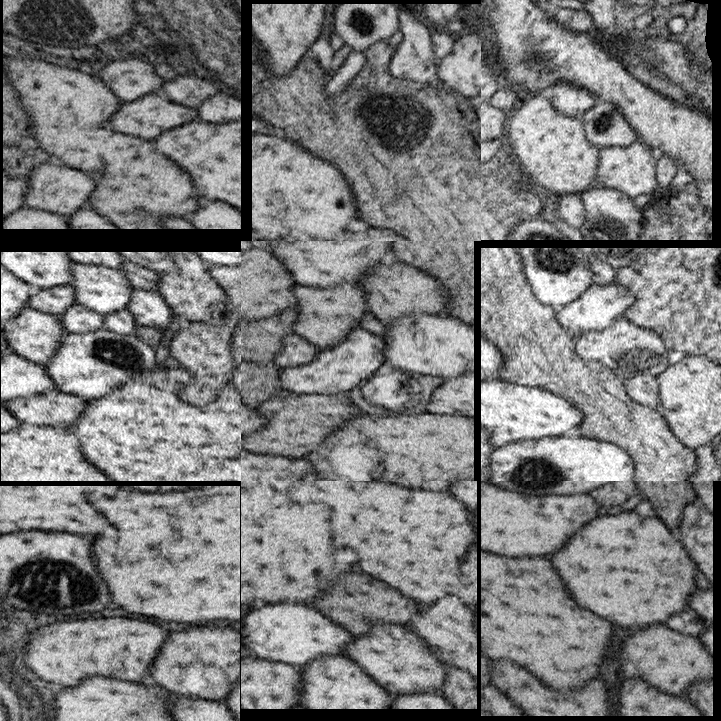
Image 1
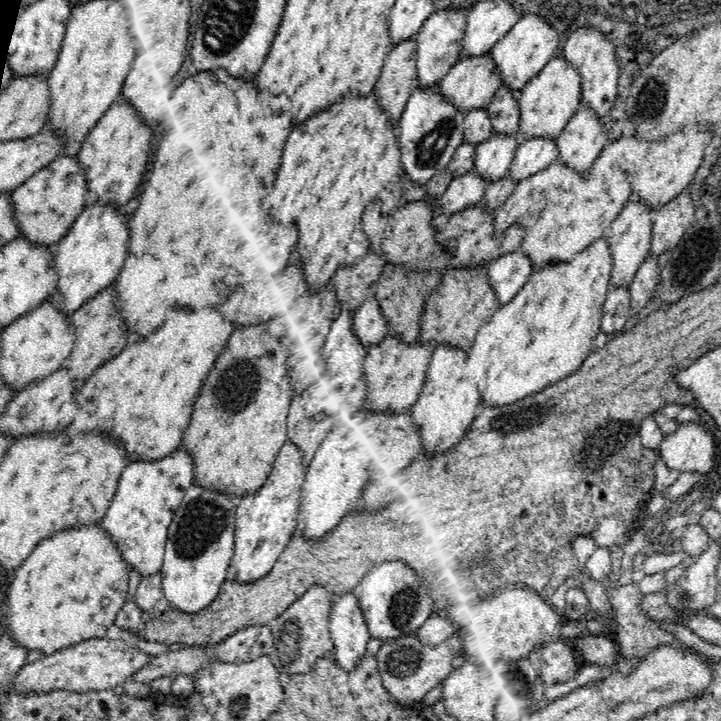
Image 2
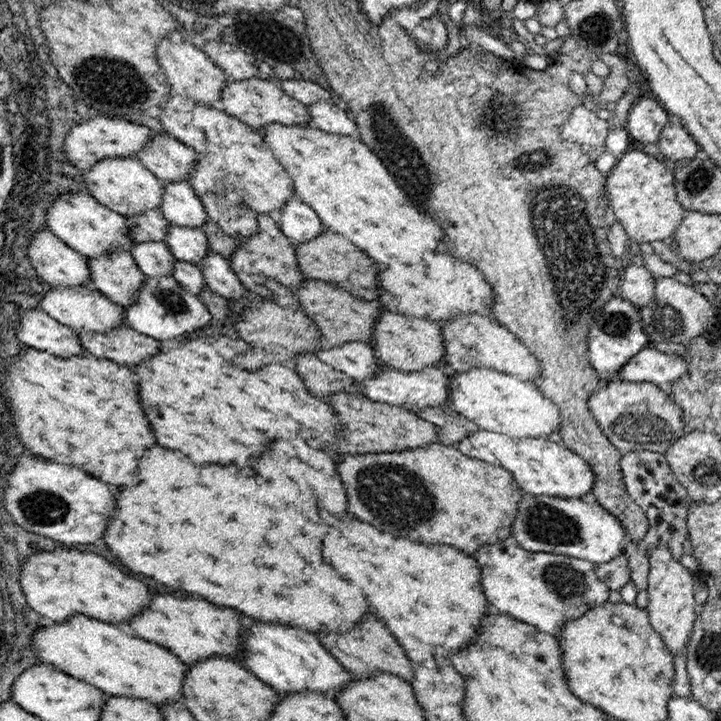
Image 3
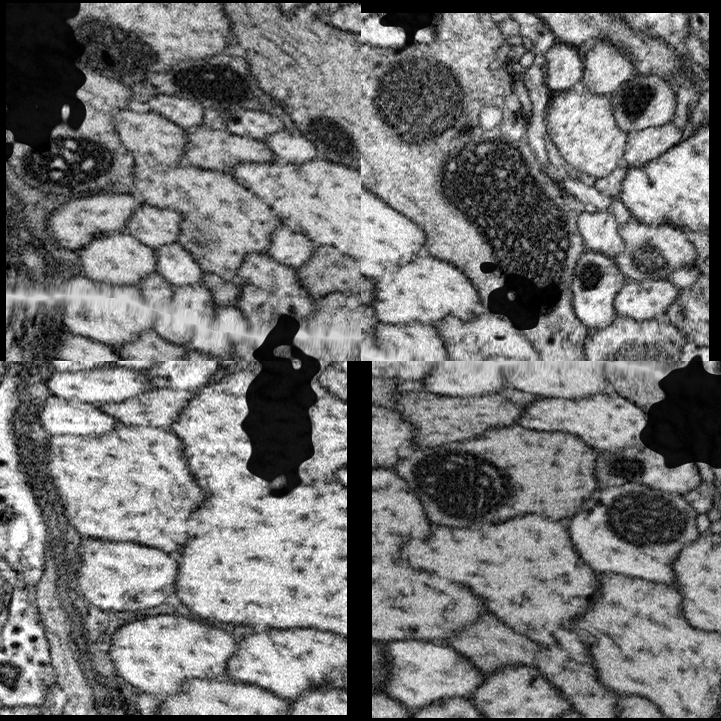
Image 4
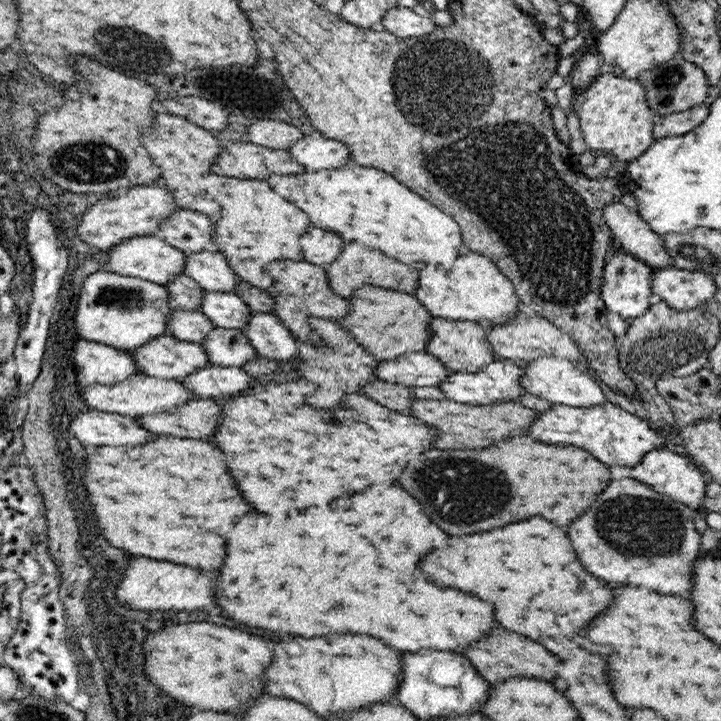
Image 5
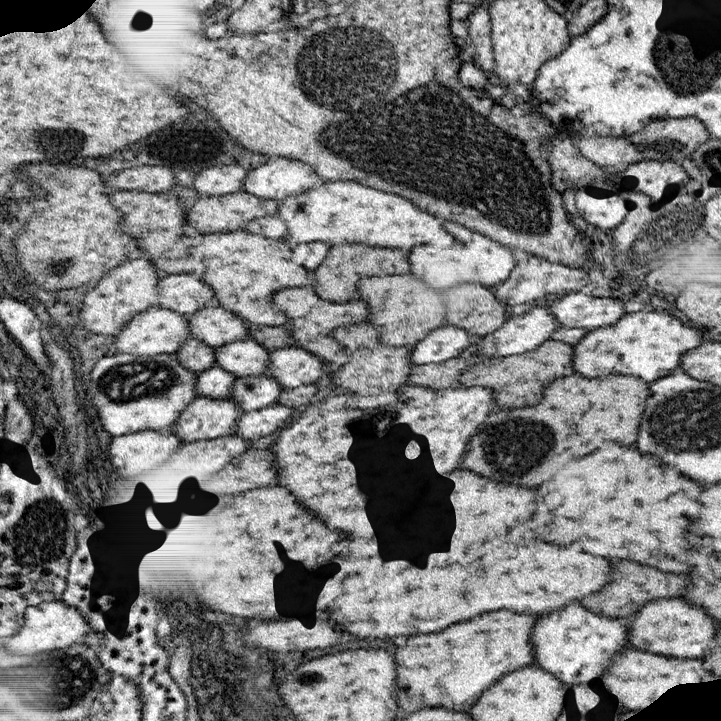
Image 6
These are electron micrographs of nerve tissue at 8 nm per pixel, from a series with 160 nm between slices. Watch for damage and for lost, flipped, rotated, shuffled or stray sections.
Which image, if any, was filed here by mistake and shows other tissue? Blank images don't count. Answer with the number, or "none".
none

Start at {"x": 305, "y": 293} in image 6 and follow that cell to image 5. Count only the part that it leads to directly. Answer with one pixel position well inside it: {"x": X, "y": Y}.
{"x": 304, "y": 292}

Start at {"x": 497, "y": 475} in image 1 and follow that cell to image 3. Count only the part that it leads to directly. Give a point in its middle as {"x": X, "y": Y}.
{"x": 551, "y": 525}

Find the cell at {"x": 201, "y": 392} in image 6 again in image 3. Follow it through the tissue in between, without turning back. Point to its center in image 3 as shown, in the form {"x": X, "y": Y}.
{"x": 154, "y": 259}

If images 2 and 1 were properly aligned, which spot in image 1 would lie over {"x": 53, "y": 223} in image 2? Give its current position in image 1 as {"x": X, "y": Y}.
{"x": 309, "y": 687}

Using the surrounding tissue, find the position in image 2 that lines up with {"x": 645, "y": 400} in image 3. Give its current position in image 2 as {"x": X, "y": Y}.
{"x": 315, "y": 651}

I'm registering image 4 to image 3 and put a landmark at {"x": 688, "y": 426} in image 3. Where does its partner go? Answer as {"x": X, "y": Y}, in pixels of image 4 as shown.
{"x": 675, "y": 350}

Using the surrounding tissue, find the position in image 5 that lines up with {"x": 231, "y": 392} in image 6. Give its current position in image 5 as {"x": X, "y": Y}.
{"x": 228, "y": 346}

